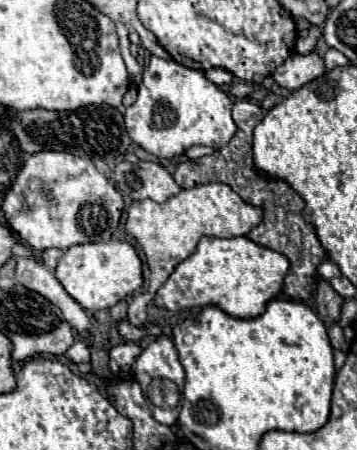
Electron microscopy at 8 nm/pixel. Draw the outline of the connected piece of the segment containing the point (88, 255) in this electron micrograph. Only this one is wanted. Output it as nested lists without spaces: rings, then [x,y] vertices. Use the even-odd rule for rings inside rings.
[[[112,239],[108,243],[84,243],[64,251],[56,267],[56,279],[84,309],[102,311],[114,307],[118,301],[134,295],[142,287],[142,261],[136,249],[126,243]]]

